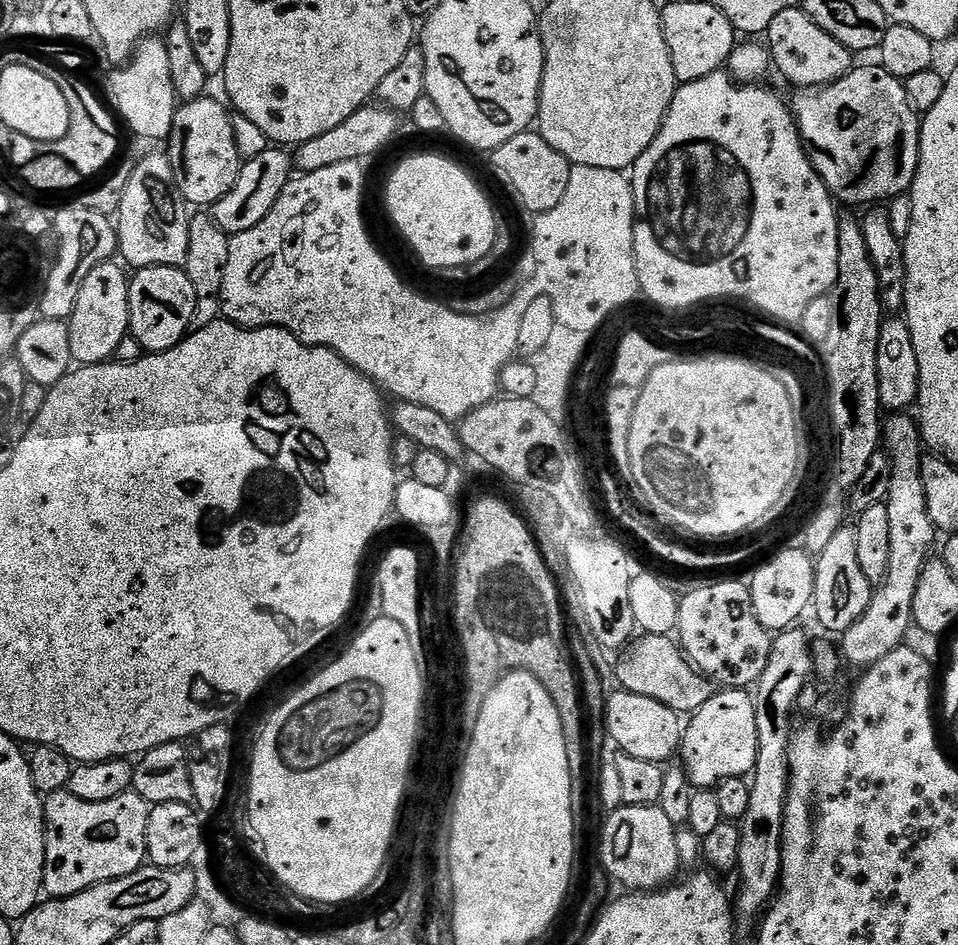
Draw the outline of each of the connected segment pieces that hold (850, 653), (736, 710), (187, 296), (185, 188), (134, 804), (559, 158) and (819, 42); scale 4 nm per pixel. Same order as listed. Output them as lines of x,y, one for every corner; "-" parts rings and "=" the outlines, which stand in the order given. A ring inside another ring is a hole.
907,411
889,415
882,424
882,448
892,463
886,501
890,514
890,562
886,578
873,591
870,606
862,618
858,618
858,622
854,622
854,626
850,626
838,640
841,657
847,663
849,660
856,670
870,667
878,662
878,658
886,658
890,650
905,643
904,635
908,628
913,627
914,590
918,590
922,566
933,555
932,543
938,539
936,528
926,510
926,494
922,487
922,462
926,448
922,443
919,423
908,415
=
743,688
718,690
704,706
691,713
688,721
682,732
678,756
684,759
682,767
693,789
715,789
717,784
726,782
726,778
747,777
755,770
758,722
756,702
751,691
=
154,266
141,268
131,277
128,285
128,326
130,334
141,344
145,353
165,352
182,343
194,324
196,295
188,273
183,268
=
205,94
199,100
181,103
176,110
172,134
166,141
166,155
172,161
176,184
185,201
192,206
218,203
234,186
242,163
238,146
234,142
229,109
210,97
=
70,791
50,792
44,801
44,886
43,891
52,898
73,896
82,890
129,876
145,867
148,847
146,846
146,822
150,807
137,792
123,792
110,802
82,802
=
529,130
522,134
514,134
510,142
502,142
502,146
492,149
490,159
497,182
512,195
512,200
518,207
525,208
526,211
532,212
531,214
554,210
554,206
558,206
558,202
562,202
562,198
566,195
566,185
570,183
573,163
558,150
554,150
554,146
550,146
550,142
546,142
546,138
542,138
539,131
=
803,7
782,10
782,14
778,14
774,22
770,22
766,33
766,47
775,71
780,71
796,90
824,88
827,84
842,79
853,69
853,53
842,46
838,38
830,38
830,34
822,30
822,26
815,25
814,18
807,16

